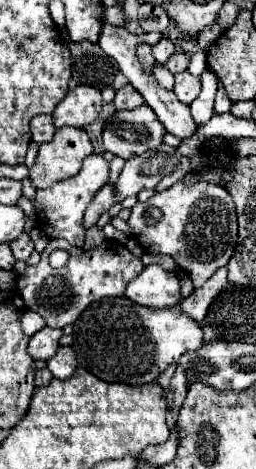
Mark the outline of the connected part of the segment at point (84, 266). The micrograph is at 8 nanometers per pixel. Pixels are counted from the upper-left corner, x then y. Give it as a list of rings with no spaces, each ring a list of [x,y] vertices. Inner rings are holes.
[[[50,240],[42,252],[42,258],[36,266],[28,266],[26,272],[18,278],[16,286],[28,310],[40,314],[50,328],[64,328],[74,324],[76,318],[96,300],[106,296],[122,296],[128,282],[142,272],[144,264],[136,258],[124,244],[114,240],[104,240],[100,246],[92,250],[82,250],[68,246],[62,240]],[[64,248],[70,254],[70,260],[62,268],[50,268],[48,256],[52,250]]]

